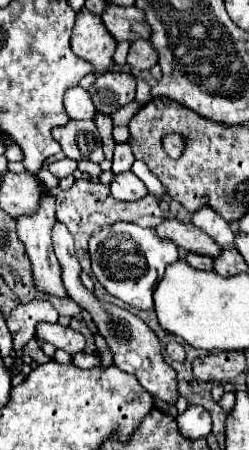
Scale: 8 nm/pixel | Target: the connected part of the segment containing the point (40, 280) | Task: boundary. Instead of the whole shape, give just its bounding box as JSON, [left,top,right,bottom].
[17,193,69,299]

